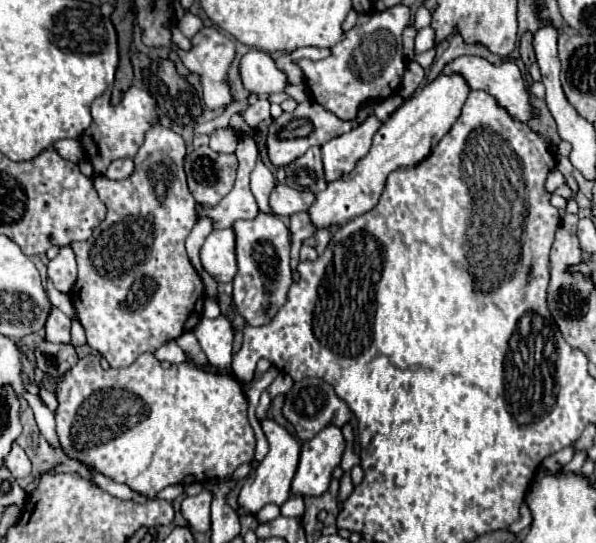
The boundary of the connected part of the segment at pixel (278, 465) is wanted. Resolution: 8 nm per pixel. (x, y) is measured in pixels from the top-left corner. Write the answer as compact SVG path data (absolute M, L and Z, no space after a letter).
M265 418L261 422L261 428L263 428L263 432L267 436L269 452L261 460L261 464L257 466L257 470L251 476L247 476L247 480L245 480L243 488L241 488L241 494L239 494L239 512L241 514L257 514L269 502L283 504L289 498L291 480L293 480L297 464L299 464L301 442L293 434L289 434L283 426L279 426L277 422L271 422L269 418Z

